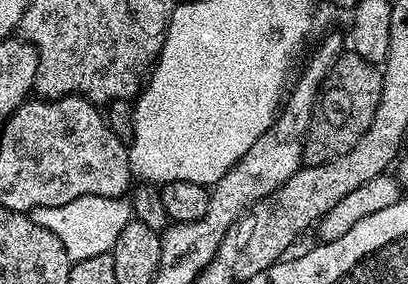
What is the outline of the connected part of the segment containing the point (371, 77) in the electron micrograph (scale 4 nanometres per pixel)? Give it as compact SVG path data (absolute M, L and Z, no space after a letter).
M349 53L339 55L318 92L314 119L310 122L310 132L302 150L303 164L320 165L348 153L348 149L352 149L352 145L356 145L372 125L376 105L380 105L381 88L382 72L375 64Z

